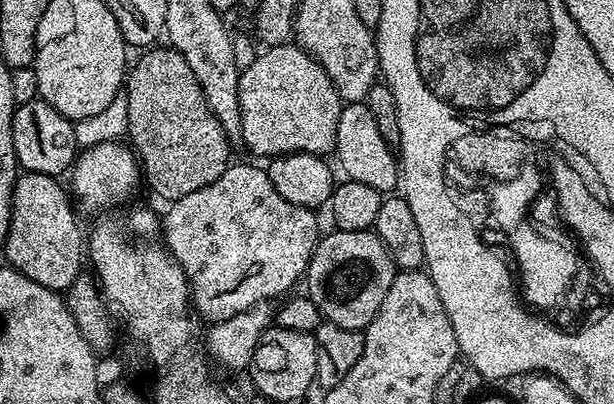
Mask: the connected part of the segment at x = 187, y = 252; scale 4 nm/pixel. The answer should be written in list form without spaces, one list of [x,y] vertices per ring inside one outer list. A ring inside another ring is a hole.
[[[237,163],[227,167],[212,185],[204,185],[204,189],[188,193],[188,197],[173,200],[169,204],[170,212],[164,215],[164,242],[186,270],[186,278],[196,296],[197,314],[199,311],[209,321],[236,317],[236,313],[244,313],[257,303],[274,301],[277,295],[293,292],[294,282],[305,276],[320,238],[318,219],[314,216],[317,214],[311,208],[284,201],[261,166]]]

